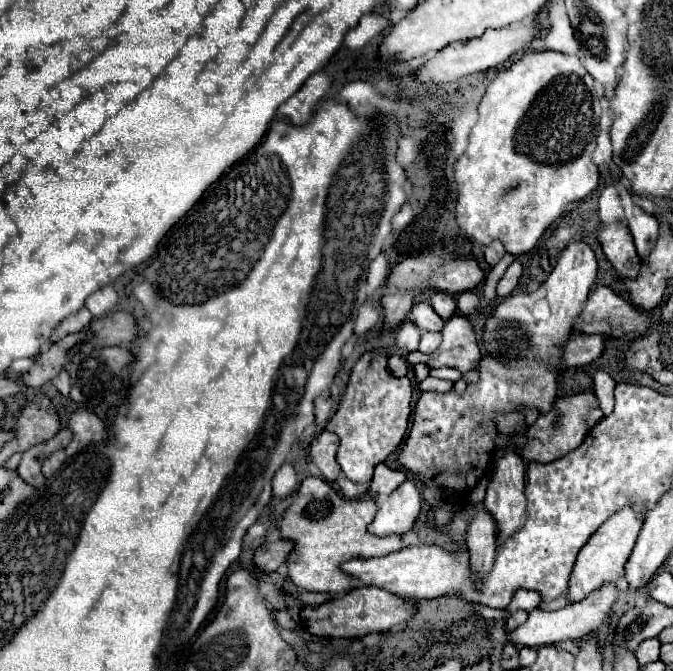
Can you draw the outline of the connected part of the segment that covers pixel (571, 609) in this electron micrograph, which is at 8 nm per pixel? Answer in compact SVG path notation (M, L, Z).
M605 584L603 588L591 592L587 598L583 598L579 604L571 604L571 606L565 606L565 608L555 610L555 612L545 612L545 610L537 608L533 612L529 612L529 618L527 618L525 624L521 624L519 628L515 628L513 632L507 634L507 642L537 648L537 646L557 644L557 642L563 642L563 640L577 640L579 636L585 636L585 634L599 628L599 624L609 614L615 598L617 598L617 586Z

